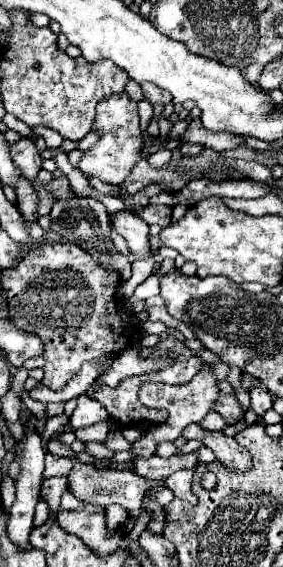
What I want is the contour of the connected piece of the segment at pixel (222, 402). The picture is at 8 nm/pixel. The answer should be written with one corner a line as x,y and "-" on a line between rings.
217,381
217,387
221,387
221,395
217,397
215,411
225,419
227,425
235,425
237,421
243,419
245,409
241,407
241,403
239,403
239,399
235,395
235,389
229,383

